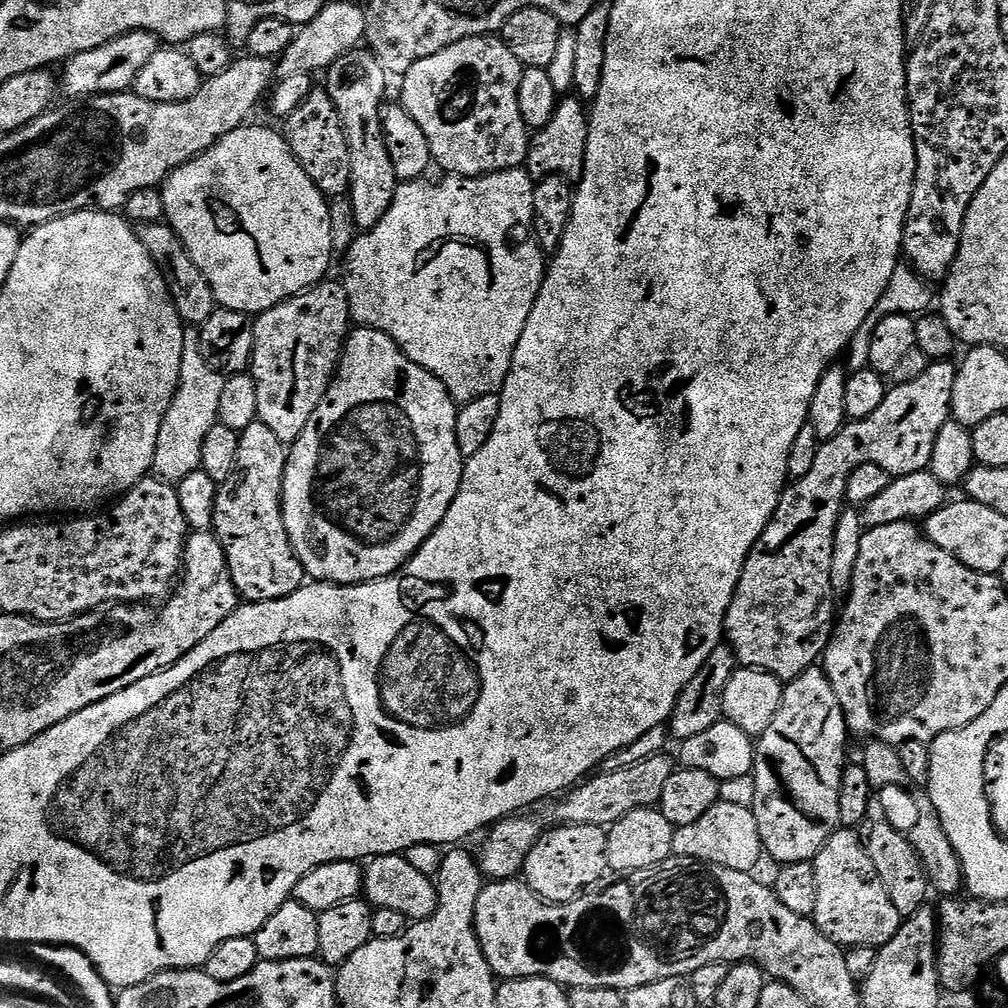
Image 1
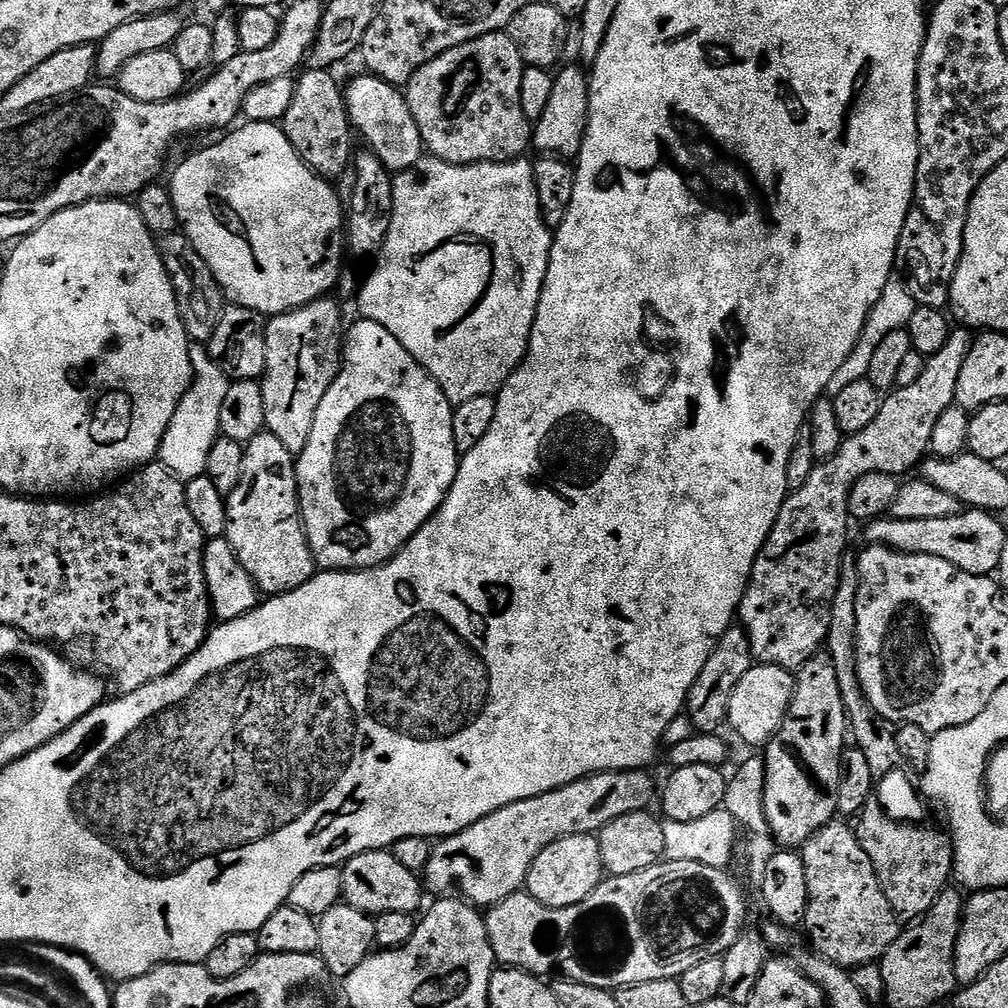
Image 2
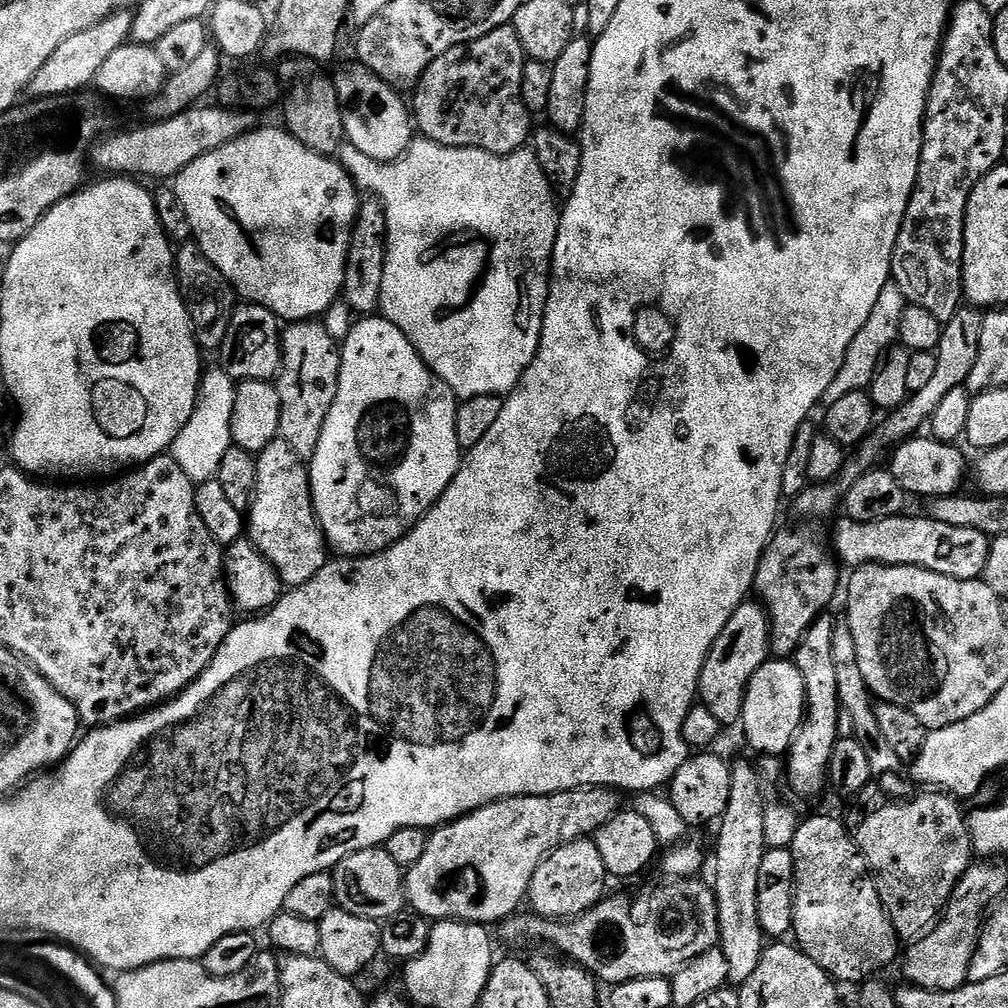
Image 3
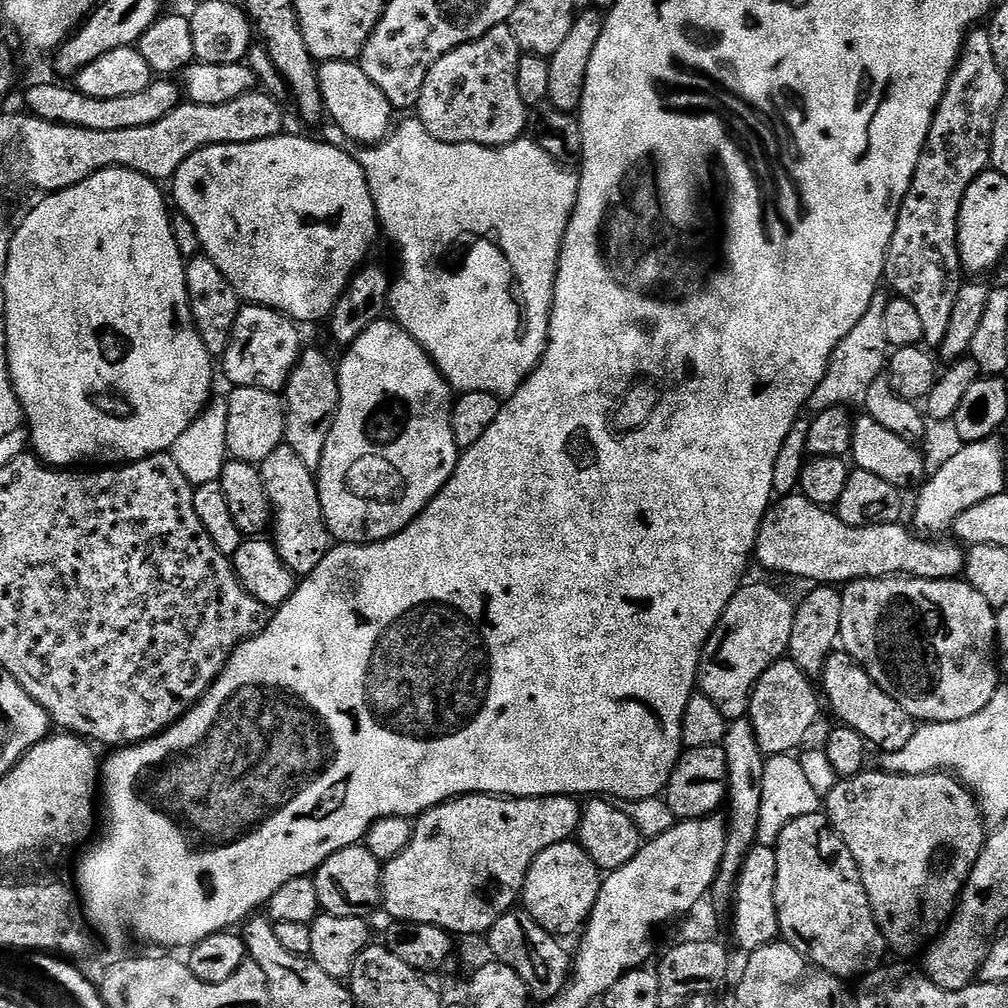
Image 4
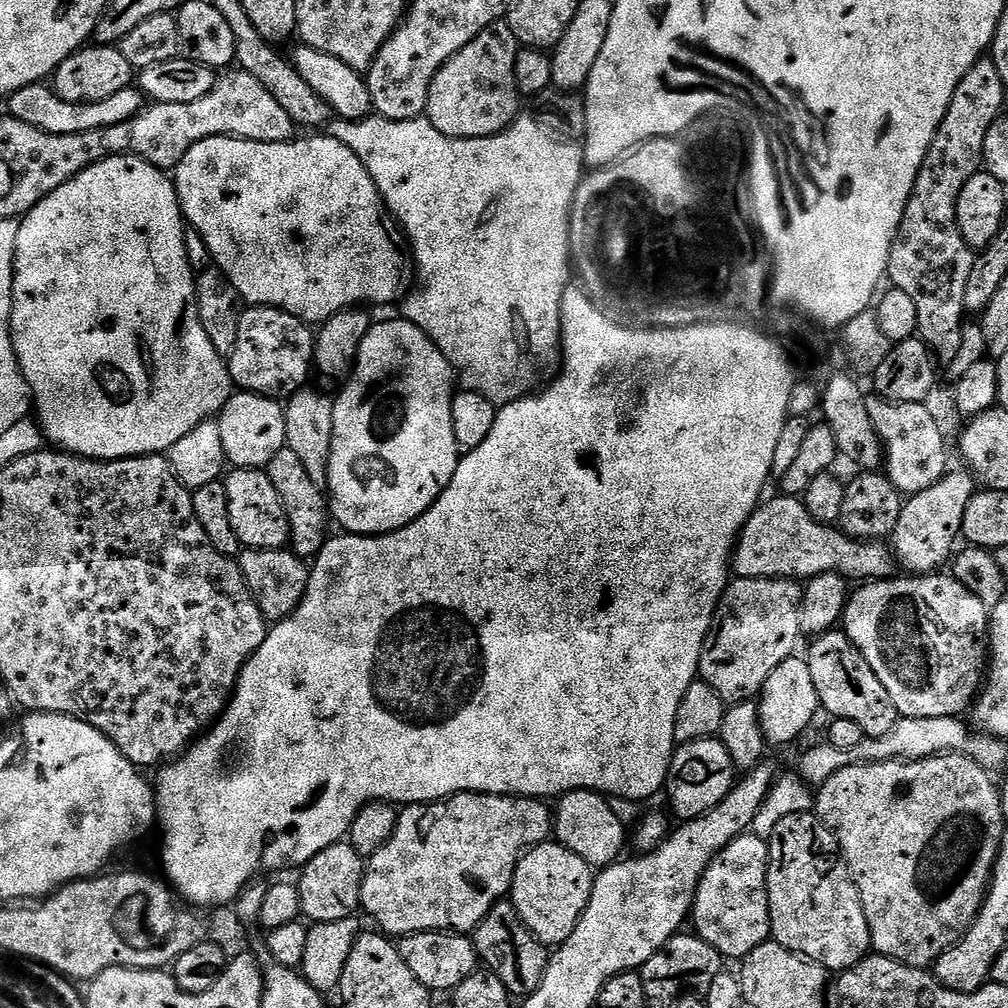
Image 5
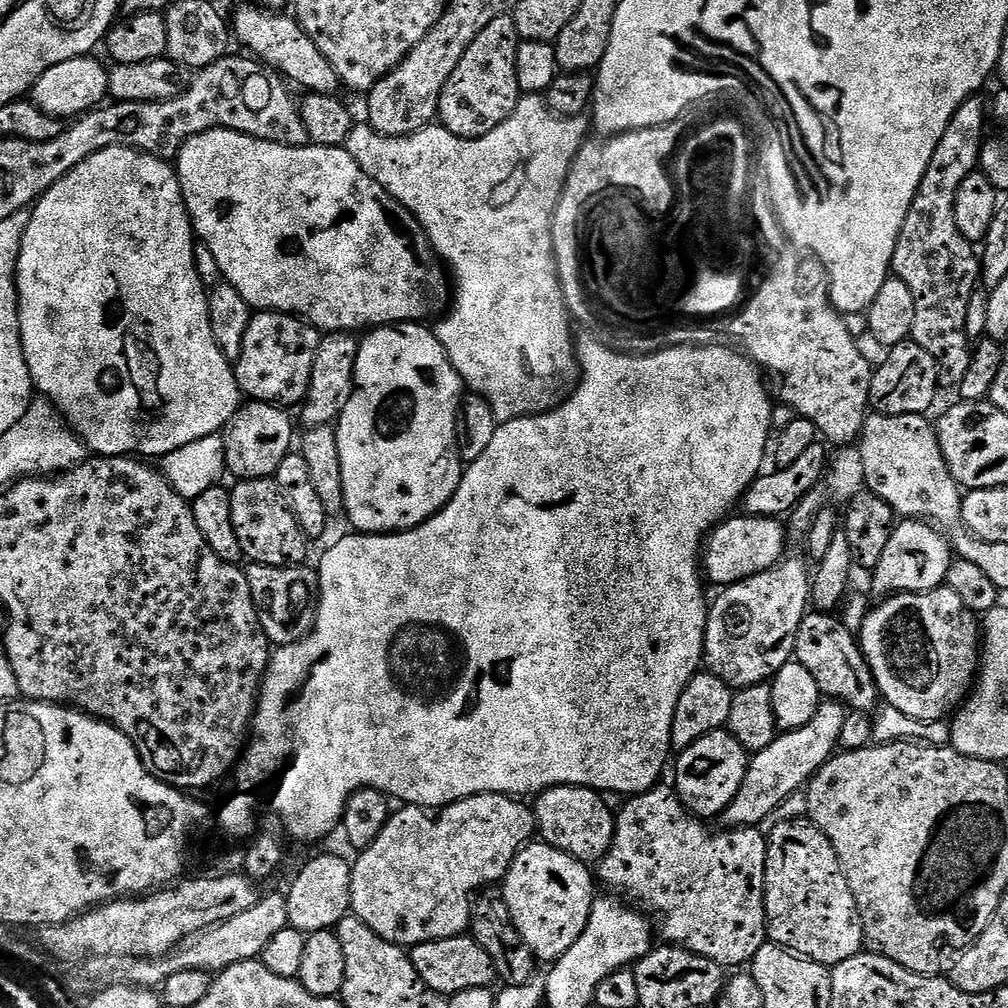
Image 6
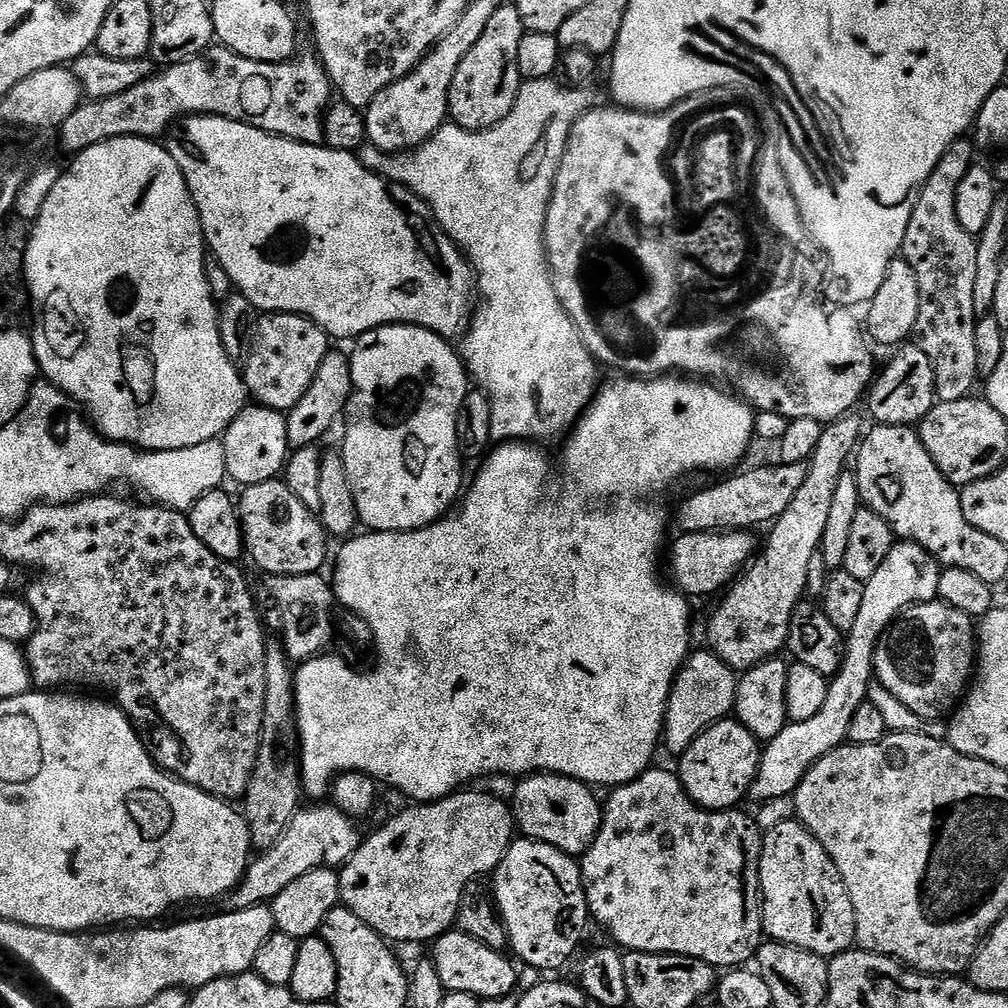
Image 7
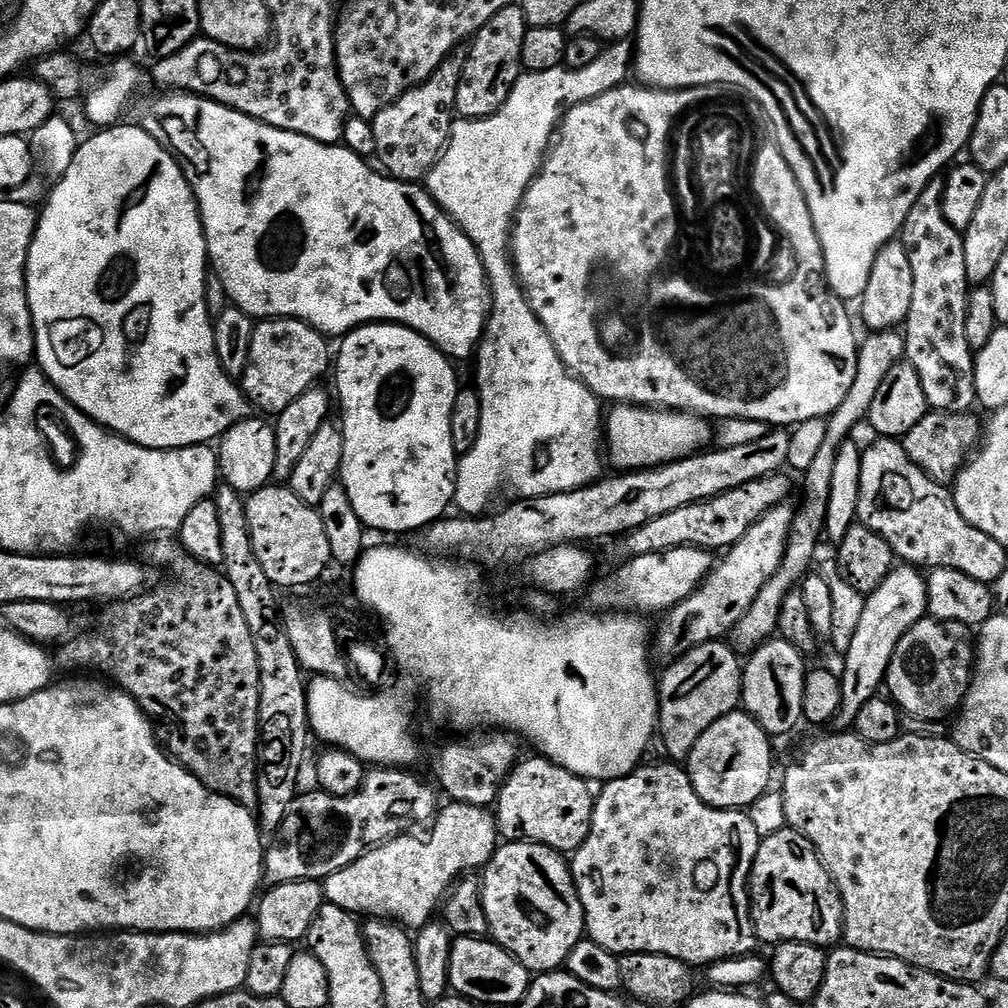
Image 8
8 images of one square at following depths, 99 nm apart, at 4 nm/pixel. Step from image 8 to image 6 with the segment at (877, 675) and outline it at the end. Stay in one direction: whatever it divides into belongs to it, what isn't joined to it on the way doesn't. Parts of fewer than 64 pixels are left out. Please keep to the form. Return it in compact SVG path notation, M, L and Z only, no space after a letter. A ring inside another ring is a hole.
M901 519L890 534L890 543L878 566L871 569L872 592L876 598L887 598L897 592L929 592L941 587L948 579L954 559L954 549L949 537L927 520ZM825 699L818 706L818 714L814 714L814 718L806 722L806 726L793 732L780 732L776 740L766 746L766 750L755 753L748 761L748 773L738 794L734 794L734 802L730 802L730 806L726 806L722 814L723 827L759 826L766 814L774 814L774 810L778 810L778 806L786 802L786 798L801 791L837 751L848 713L849 709L840 701Z

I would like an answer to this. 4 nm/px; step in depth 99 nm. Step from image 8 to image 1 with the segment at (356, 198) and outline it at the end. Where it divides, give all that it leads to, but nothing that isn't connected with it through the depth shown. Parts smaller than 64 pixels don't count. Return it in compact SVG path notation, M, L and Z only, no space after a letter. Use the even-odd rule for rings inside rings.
M241 126L235 128L230 134L226 134L218 143L206 150L200 156L195 156L187 164L175 168L172 175L164 181L162 191L164 194L164 220L182 238L182 246L194 258L194 266L202 270L206 282L210 282L210 290L214 290L214 298L221 308L238 310L248 313L249 317L255 318L260 313L278 306L283 300L297 296L305 292L307 288L313 288L315 284L321 283L332 264L332 212L328 209L329 201L320 193L318 186L310 182L306 170L294 158L294 154L288 148L288 142L279 131L272 128L248 128Z

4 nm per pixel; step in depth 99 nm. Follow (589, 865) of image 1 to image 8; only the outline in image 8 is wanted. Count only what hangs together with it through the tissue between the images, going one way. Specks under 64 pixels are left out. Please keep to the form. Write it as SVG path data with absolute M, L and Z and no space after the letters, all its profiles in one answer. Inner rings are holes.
M501 843L492 855L492 861L483 869L482 891L491 939L501 944L514 958L518 958L518 962L522 962L522 966L526 966L533 974L563 969L576 943L585 939L584 911L569 861L561 853L547 848L544 844Z

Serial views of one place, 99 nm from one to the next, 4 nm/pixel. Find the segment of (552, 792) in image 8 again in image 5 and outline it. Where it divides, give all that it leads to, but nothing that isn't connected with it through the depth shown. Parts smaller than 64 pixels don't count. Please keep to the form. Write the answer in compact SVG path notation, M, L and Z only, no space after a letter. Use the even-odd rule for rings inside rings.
M566 792L559 797L554 808L554 836L566 850L578 854L593 870L603 870L609 864L617 863L625 855L624 843L629 843L630 832L610 810L607 795L599 792Z

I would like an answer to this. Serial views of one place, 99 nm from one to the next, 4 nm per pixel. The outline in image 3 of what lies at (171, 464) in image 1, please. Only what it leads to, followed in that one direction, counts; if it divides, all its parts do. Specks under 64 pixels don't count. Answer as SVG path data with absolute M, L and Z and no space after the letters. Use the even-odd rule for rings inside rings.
M219 366L205 367L200 377L200 389L194 406L194 414L190 414L190 422L182 426L178 438L170 449L170 454L182 466L186 478L197 485L207 480L216 479L218 466L222 466L222 457L226 450L233 448L230 422L234 414L234 394L237 381L226 374Z

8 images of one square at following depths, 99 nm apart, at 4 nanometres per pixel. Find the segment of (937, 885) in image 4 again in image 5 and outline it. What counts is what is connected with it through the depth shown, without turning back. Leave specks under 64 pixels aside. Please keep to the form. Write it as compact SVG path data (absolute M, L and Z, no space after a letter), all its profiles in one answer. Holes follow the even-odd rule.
M945 754L943 756L927 756L924 760L883 760L873 764L846 766L846 770L838 770L826 783L819 785L814 796L814 814L834 834L840 847L840 854L848 866L848 872L856 883L858 894L862 898L862 910L866 910L866 922L870 926L872 952L877 956L885 956L891 960L902 962L911 968L931 969L936 960L946 950L959 944L961 938L970 930L976 921L976 915L984 905L992 883L992 871L1002 846L1002 838L1006 834L1004 816L1006 810L1000 801L1001 789L992 781L993 773L981 766L971 756L963 754Z

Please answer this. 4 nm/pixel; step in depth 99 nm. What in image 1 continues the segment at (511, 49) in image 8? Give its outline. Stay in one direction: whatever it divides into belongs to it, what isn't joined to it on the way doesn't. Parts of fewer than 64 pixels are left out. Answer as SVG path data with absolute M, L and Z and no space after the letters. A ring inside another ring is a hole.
M492 34L471 36L462 42L454 42L450 46L446 46L446 50L438 50L438 54L430 54L430 58L422 58L422 62L414 62L414 66L410 66L410 70L402 77L404 85L400 88L398 100L408 111L410 118L414 118L414 122L418 122L422 134L426 134L426 142L430 142L430 154L437 169L445 168L443 171L453 176L489 176L495 172L519 168L527 161L530 129L522 122L522 110L518 110L518 86L522 82L524 70L524 65L518 62L518 58L514 58L514 54L510 54L503 39Z

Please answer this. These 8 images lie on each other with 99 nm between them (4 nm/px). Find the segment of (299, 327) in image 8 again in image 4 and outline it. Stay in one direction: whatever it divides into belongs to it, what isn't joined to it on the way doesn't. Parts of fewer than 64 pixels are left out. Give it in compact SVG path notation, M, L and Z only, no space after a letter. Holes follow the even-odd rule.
M260 304L241 307L230 334L230 346L226 346L226 354L222 357L229 385L283 393L288 387L288 375L300 361L302 343L296 328L299 328L297 321L272 308L263 308Z

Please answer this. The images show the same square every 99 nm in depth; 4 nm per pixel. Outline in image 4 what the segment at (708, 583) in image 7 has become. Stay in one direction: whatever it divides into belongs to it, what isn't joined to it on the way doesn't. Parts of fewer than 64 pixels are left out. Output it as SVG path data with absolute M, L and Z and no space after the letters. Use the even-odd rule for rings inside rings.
M793 494L777 499L764 521L756 539L754 560L768 572L781 572L784 576L797 576L800 580L813 580L816 586L847 586L853 580L873 580L883 576L917 576L923 580L950 580L963 573L966 552L955 539L925 538L903 523L886 526L846 526L835 511L810 502L805 496Z

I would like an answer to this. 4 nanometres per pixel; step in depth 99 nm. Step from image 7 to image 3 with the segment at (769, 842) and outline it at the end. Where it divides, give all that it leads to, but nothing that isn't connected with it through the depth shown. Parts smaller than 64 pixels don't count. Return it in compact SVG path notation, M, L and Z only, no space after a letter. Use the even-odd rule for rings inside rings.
M832 816L801 819L790 851L796 879L792 932L800 951L818 962L833 980L853 986L873 979L887 964L897 963L902 941L882 906L864 855L843 822Z

